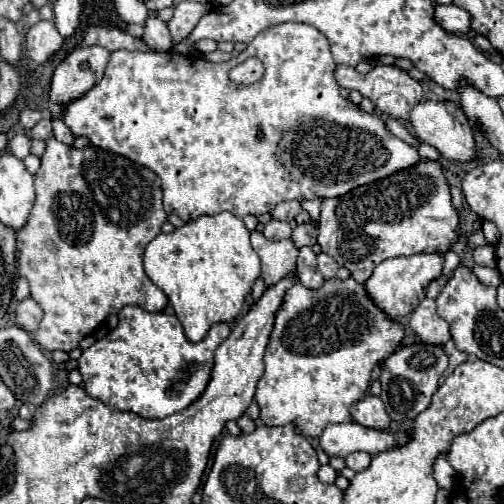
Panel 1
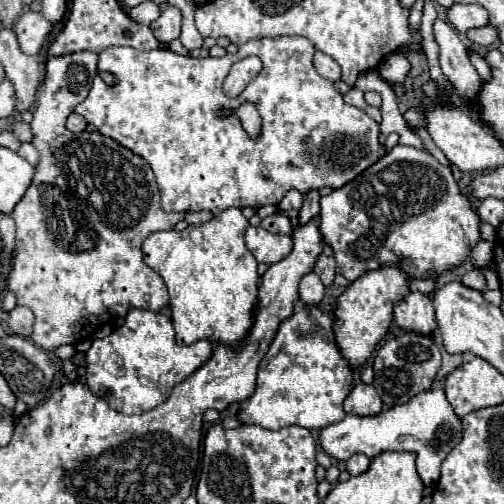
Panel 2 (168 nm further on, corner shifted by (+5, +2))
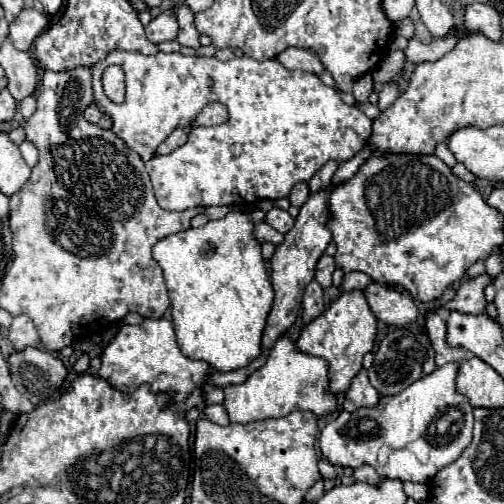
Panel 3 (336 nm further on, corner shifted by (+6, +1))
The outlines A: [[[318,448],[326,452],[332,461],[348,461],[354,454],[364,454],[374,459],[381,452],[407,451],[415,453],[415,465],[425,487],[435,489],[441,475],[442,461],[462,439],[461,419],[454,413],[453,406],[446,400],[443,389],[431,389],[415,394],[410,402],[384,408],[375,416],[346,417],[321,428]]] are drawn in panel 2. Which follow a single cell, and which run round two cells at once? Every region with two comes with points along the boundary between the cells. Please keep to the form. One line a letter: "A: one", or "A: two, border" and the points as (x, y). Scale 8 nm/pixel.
A: one

